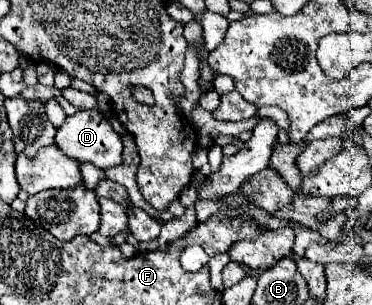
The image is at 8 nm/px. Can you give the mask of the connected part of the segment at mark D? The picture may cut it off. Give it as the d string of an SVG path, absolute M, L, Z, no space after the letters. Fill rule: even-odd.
M78 110L68 116L56 132L56 146L76 162L90 162L102 170L122 164L122 140L110 122L96 110Z

